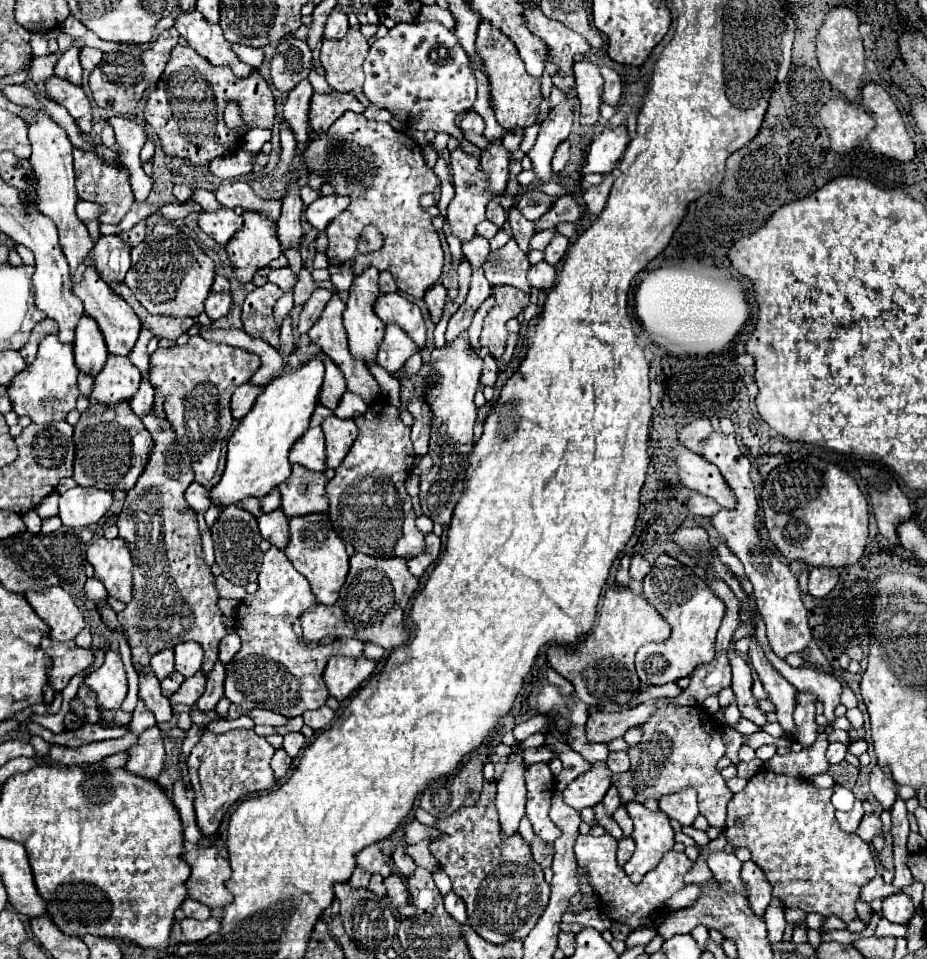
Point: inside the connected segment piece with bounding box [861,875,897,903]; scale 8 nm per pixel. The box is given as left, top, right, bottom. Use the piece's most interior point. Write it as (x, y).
(876, 888)

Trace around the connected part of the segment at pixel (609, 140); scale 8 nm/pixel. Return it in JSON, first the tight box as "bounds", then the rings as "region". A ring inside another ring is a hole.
{"bounds":[581,127,629,179],"region":[[[625,127],[605,129],[597,141],[593,141],[591,151],[587,153],[585,165],[581,169],[581,179],[587,173],[601,173],[607,175],[617,167],[617,161],[623,157],[627,149],[629,133]]]}

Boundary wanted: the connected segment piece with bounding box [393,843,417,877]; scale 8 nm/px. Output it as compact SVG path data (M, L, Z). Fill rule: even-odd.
M405 843L403 845L399 845L397 849L395 849L395 853L393 853L393 863L397 865L397 869L399 869L399 873L403 875L403 877L409 877L409 875L413 875L413 871L417 869L417 865L413 863L413 859L411 857L407 857L405 855Z

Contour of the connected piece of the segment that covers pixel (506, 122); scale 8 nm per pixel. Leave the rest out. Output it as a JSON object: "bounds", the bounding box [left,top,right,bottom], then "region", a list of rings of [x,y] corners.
{"bounds":[477,19,543,131],"region":[[[483,19],[479,25],[479,33],[477,33],[477,53],[481,55],[485,63],[485,71],[493,87],[497,123],[507,131],[513,131],[515,127],[533,125],[537,121],[539,105],[543,101],[541,81],[533,79],[525,71],[525,65],[521,63],[521,57],[517,55],[517,47],[513,47],[513,41],[501,31],[497,31],[497,27],[493,27],[487,19]]]}

